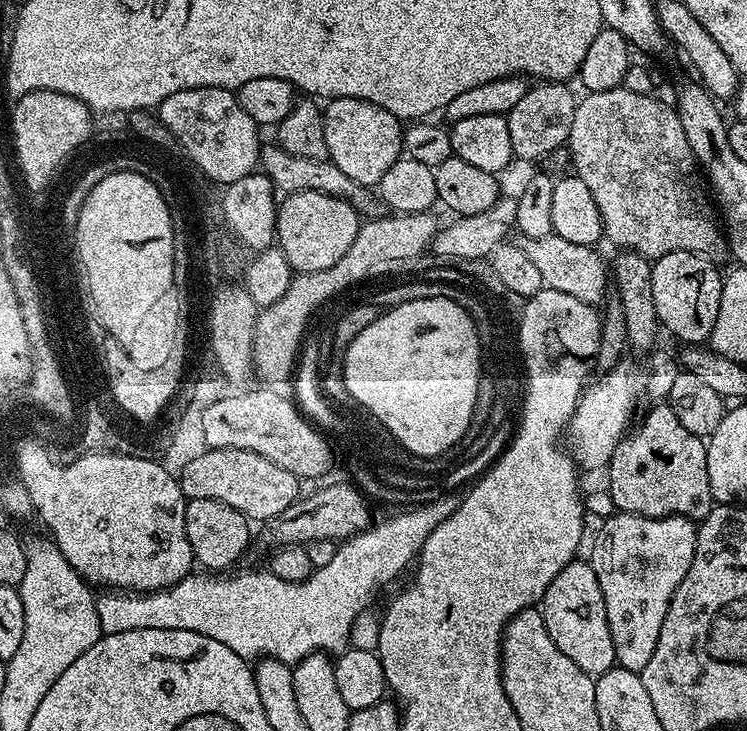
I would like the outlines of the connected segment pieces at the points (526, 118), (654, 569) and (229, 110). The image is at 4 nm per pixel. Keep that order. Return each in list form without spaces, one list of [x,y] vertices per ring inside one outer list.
[[[545,81],[533,85],[522,96],[521,101],[508,112],[507,126],[509,129],[511,152],[517,161],[532,162],[538,160],[552,153],[558,147],[561,149],[567,143],[570,124],[574,118],[574,110],[576,109],[577,102],[577,97],[575,94],[572,94],[568,87],[570,86],[559,81]]]
[[[621,511],[612,515],[616,516],[610,517],[601,526],[592,544],[590,563],[598,578],[598,586],[602,586],[606,622],[610,622],[610,638],[614,638],[616,663],[621,668],[639,673],[654,655],[654,646],[658,646],[658,634],[662,634],[662,622],[666,618],[670,598],[674,598],[674,590],[678,590],[682,578],[686,578],[690,562],[694,562],[697,525],[685,516],[646,518]]]
[[[187,88],[170,94],[158,105],[158,119],[169,137],[184,147],[184,152],[200,167],[201,177],[209,176],[219,186],[246,178],[258,164],[261,129],[242,110],[239,95],[227,88]]]

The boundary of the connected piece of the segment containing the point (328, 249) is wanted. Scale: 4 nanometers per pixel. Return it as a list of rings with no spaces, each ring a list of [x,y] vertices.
[[[306,190],[305,192],[289,192],[279,201],[276,210],[276,234],[275,243],[282,254],[286,254],[286,262],[297,273],[317,272],[326,270],[354,246],[354,238],[358,234],[362,223],[361,213],[355,206],[342,198],[334,198],[330,194],[322,194],[318,190]]]

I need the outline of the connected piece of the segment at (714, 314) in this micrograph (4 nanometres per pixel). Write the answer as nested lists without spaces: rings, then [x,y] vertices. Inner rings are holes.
[[[671,252],[655,257],[652,265],[652,285],[654,286],[654,310],[657,321],[672,336],[677,336],[684,346],[700,346],[711,337],[714,322],[718,322],[718,306],[722,298],[722,272],[713,261],[693,252]]]

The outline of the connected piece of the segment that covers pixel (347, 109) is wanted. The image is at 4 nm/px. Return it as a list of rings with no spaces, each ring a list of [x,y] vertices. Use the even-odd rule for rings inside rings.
[[[358,98],[328,100],[323,114],[328,159],[334,162],[334,166],[338,166],[338,170],[342,170],[342,174],[346,174],[346,178],[365,186],[379,185],[382,174],[386,174],[386,170],[390,170],[390,166],[394,166],[394,162],[401,159],[404,147],[402,121],[394,114],[390,114],[390,110],[382,110],[382,106],[374,106],[374,102]]]

